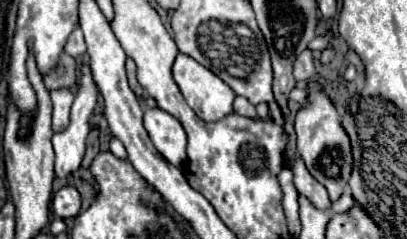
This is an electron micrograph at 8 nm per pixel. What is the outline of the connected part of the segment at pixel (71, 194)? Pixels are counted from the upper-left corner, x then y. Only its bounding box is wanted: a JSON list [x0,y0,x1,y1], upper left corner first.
[52,186,82,218]

